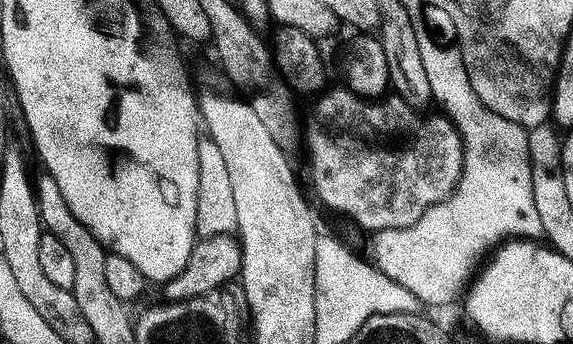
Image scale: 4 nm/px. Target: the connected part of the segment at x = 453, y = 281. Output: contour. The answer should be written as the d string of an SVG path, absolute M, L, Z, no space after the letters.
M427 30L421 32L421 49L427 62L427 78L431 78L431 90L434 101L442 104L444 115L452 120L461 132L461 141L465 144L465 169L461 175L459 186L441 204L431 206L415 226L403 230L387 230L378 232L372 239L372 263L387 278L399 282L422 305L430 304L433 308L441 308L449 304L457 296L457 291L474 279L473 267L482 263L481 255L485 251L496 249L511 240L540 241L545 235L543 222L539 219L539 209L535 207L535 184L531 178L531 154L529 153L529 132L515 122L507 122L507 118L499 118L475 94L475 86L471 86L471 78L467 74L465 59L461 56L460 47L440 48L437 40Z

